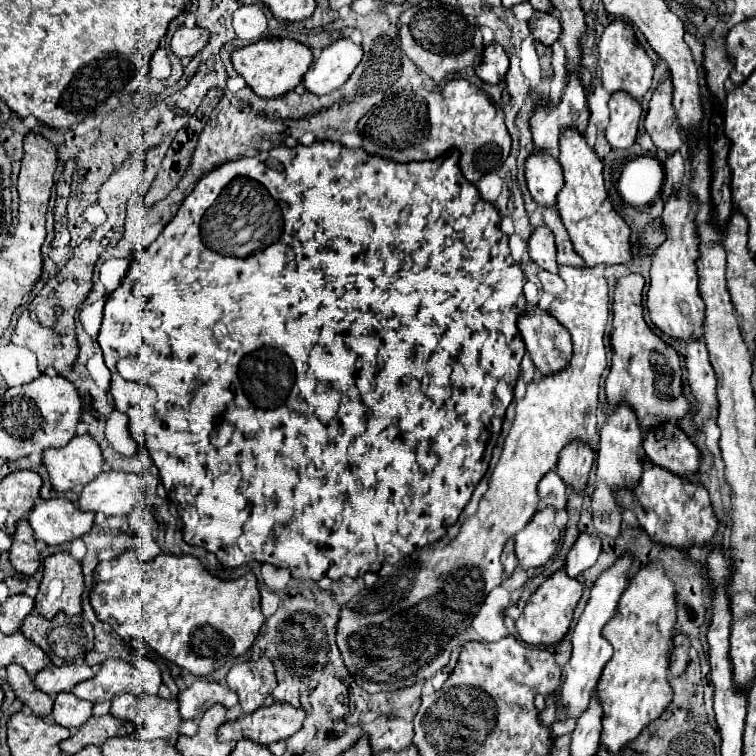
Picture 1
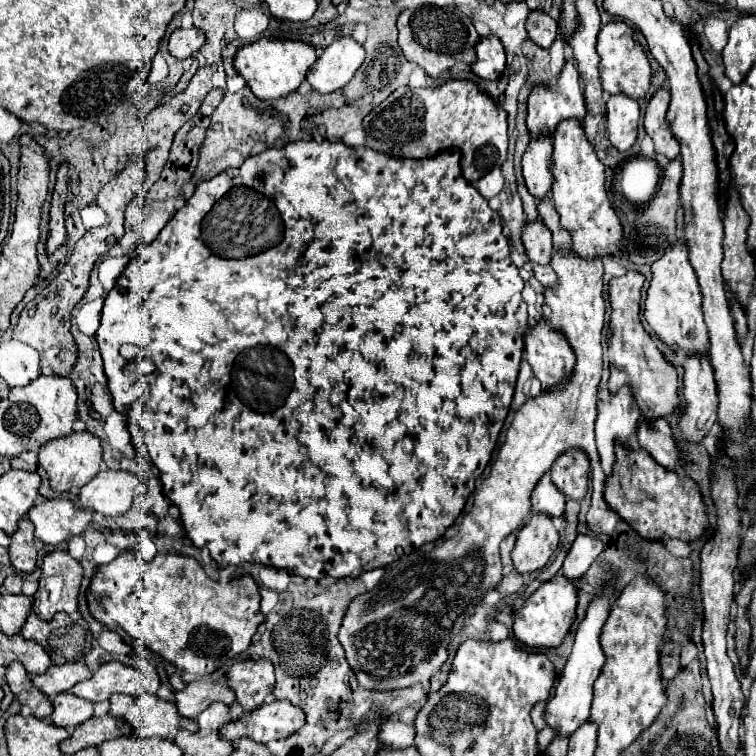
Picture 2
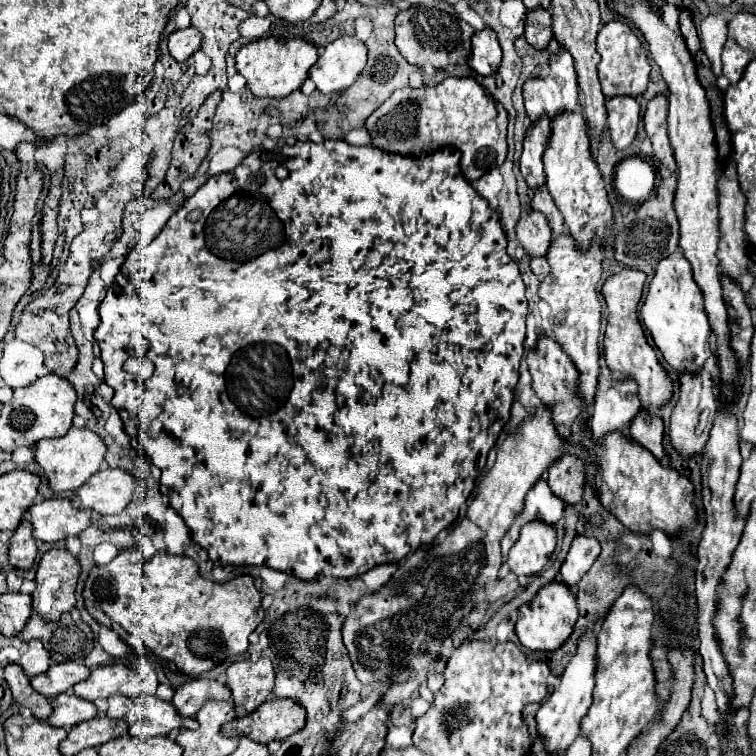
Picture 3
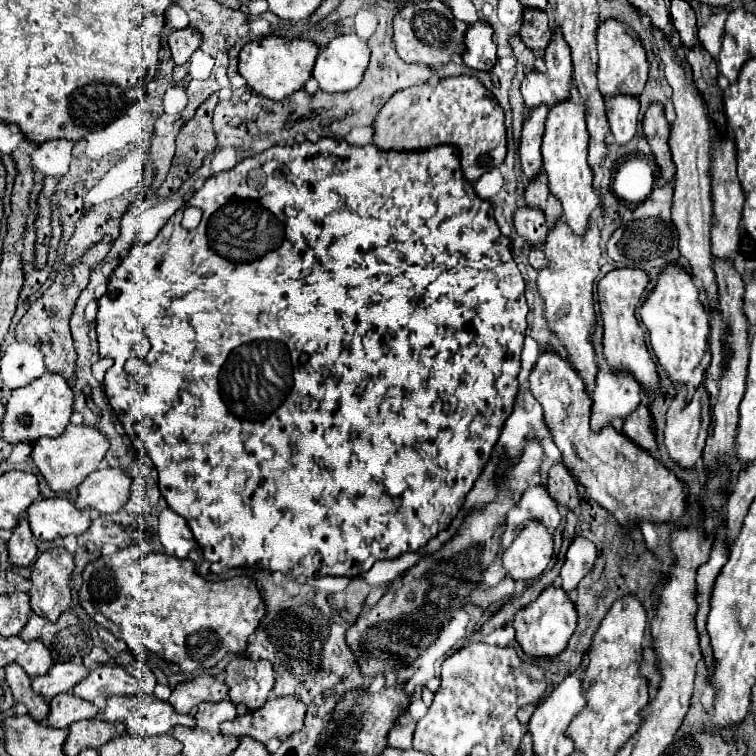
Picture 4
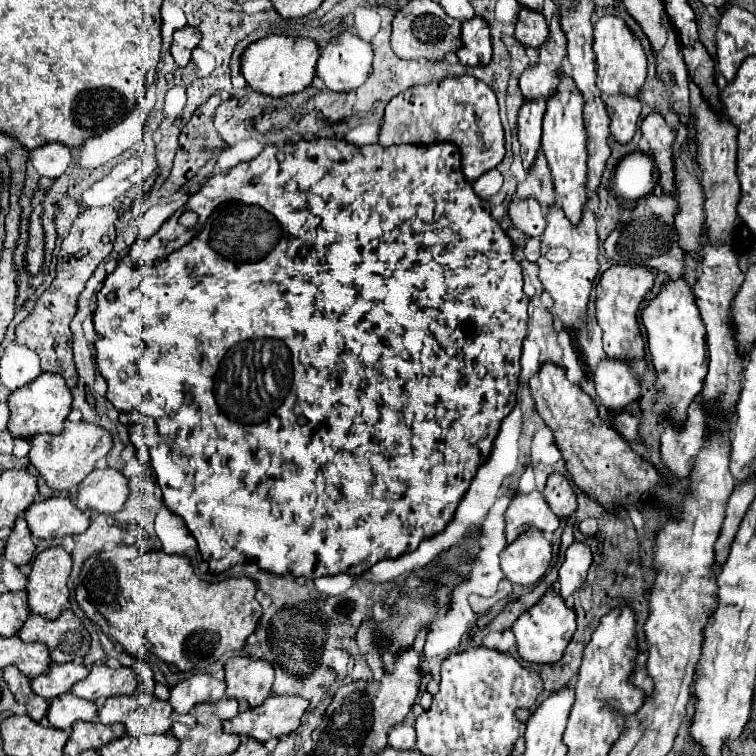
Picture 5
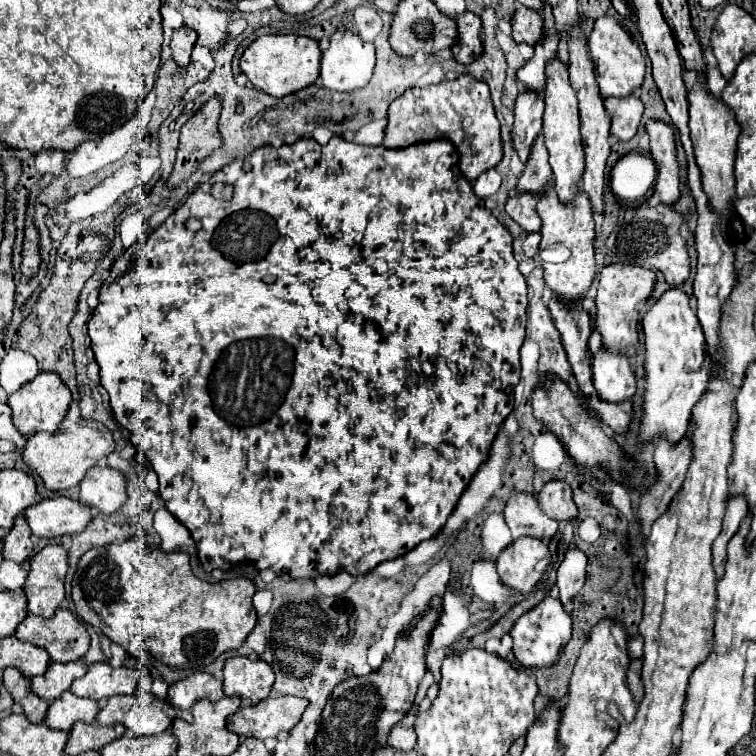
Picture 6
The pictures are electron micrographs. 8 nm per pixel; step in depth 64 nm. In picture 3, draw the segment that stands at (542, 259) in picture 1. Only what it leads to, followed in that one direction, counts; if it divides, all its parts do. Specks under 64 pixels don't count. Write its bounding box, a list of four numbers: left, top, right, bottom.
[516,212,552,256]

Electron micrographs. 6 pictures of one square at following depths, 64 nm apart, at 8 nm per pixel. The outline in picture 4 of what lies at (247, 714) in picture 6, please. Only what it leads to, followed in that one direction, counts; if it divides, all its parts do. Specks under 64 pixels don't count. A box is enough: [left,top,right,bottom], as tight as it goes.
[222,698,306,744]

